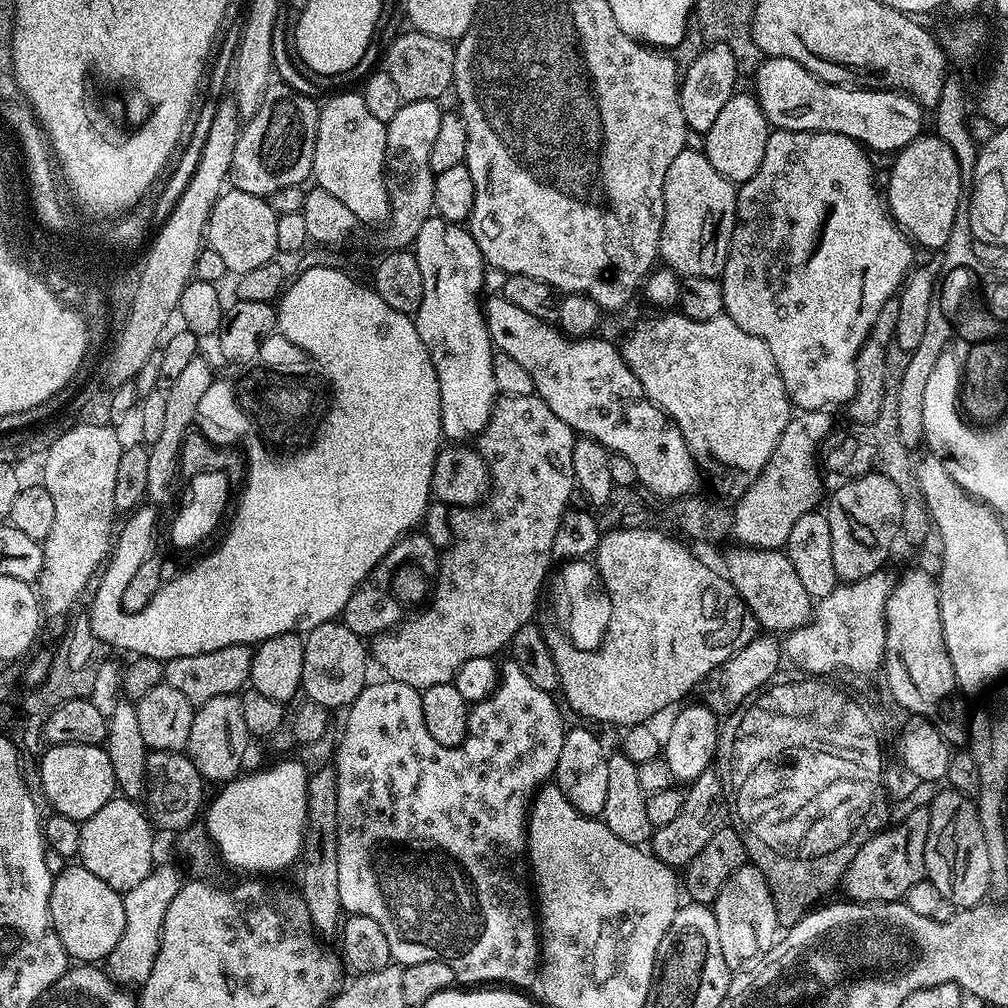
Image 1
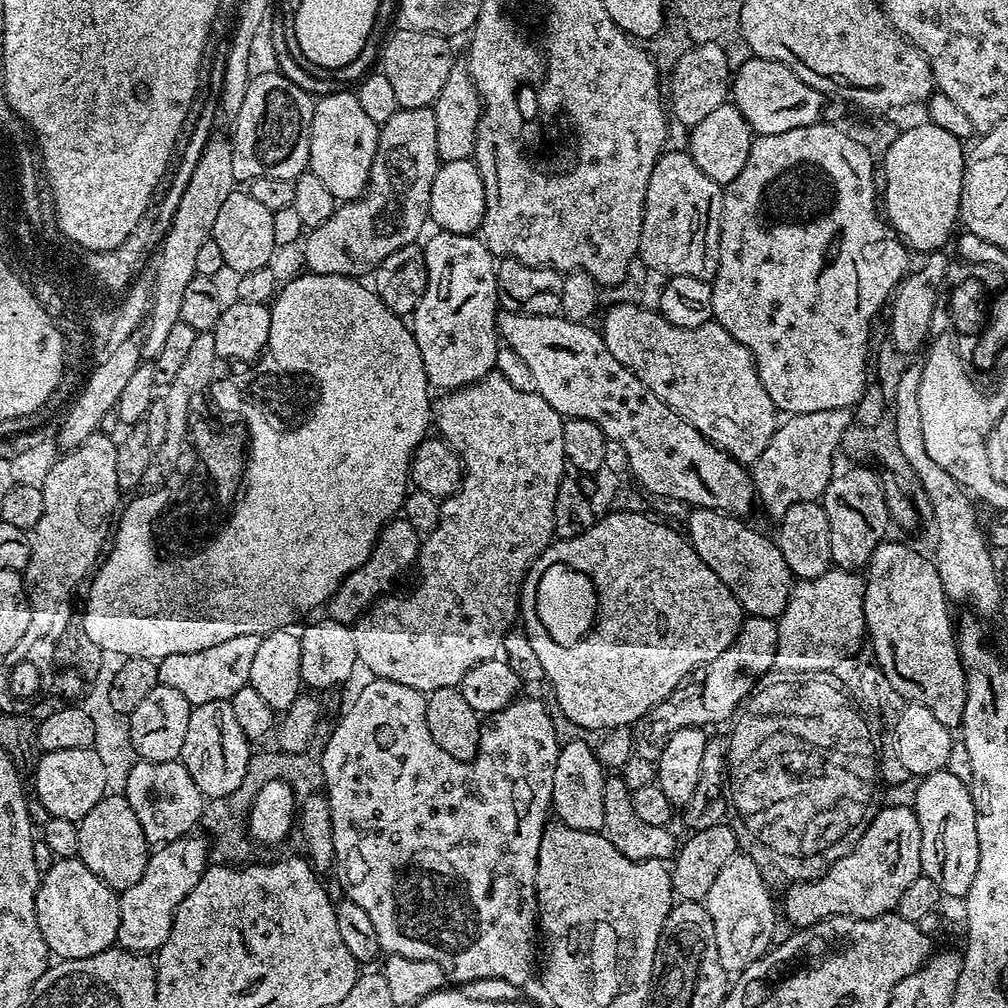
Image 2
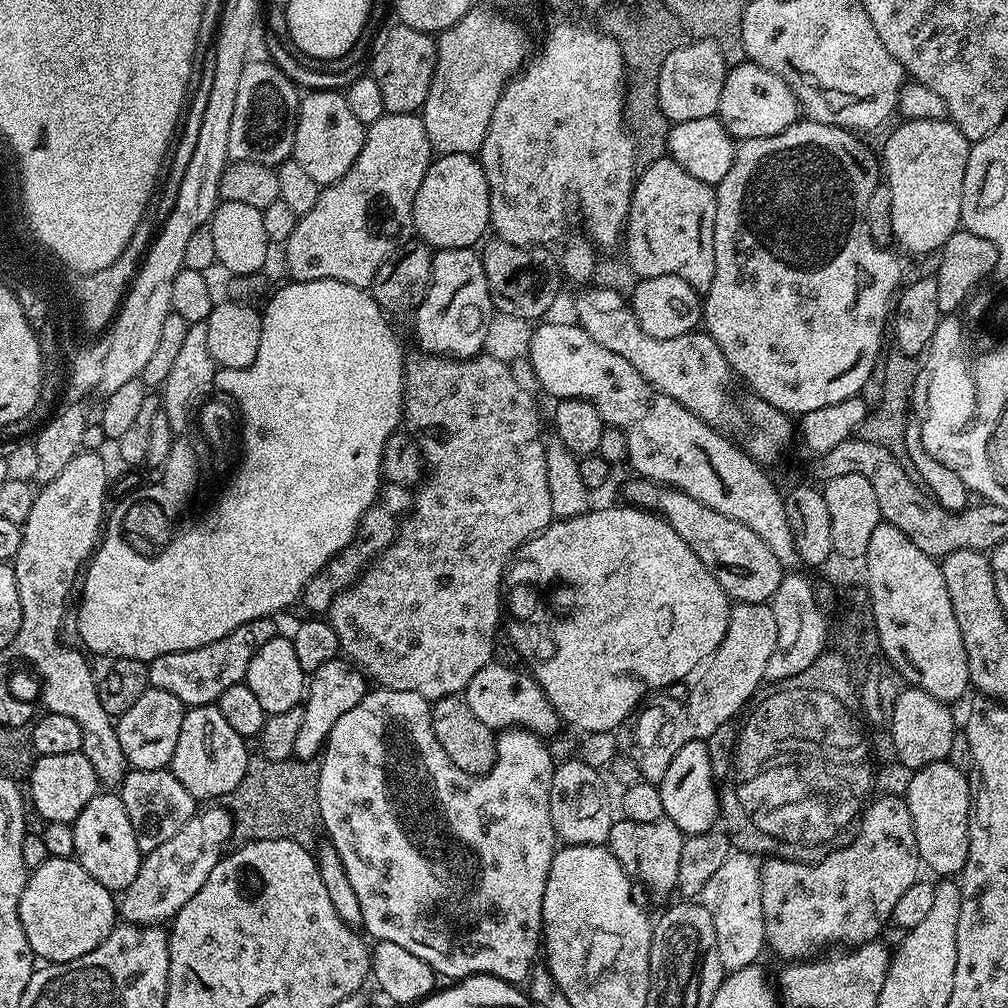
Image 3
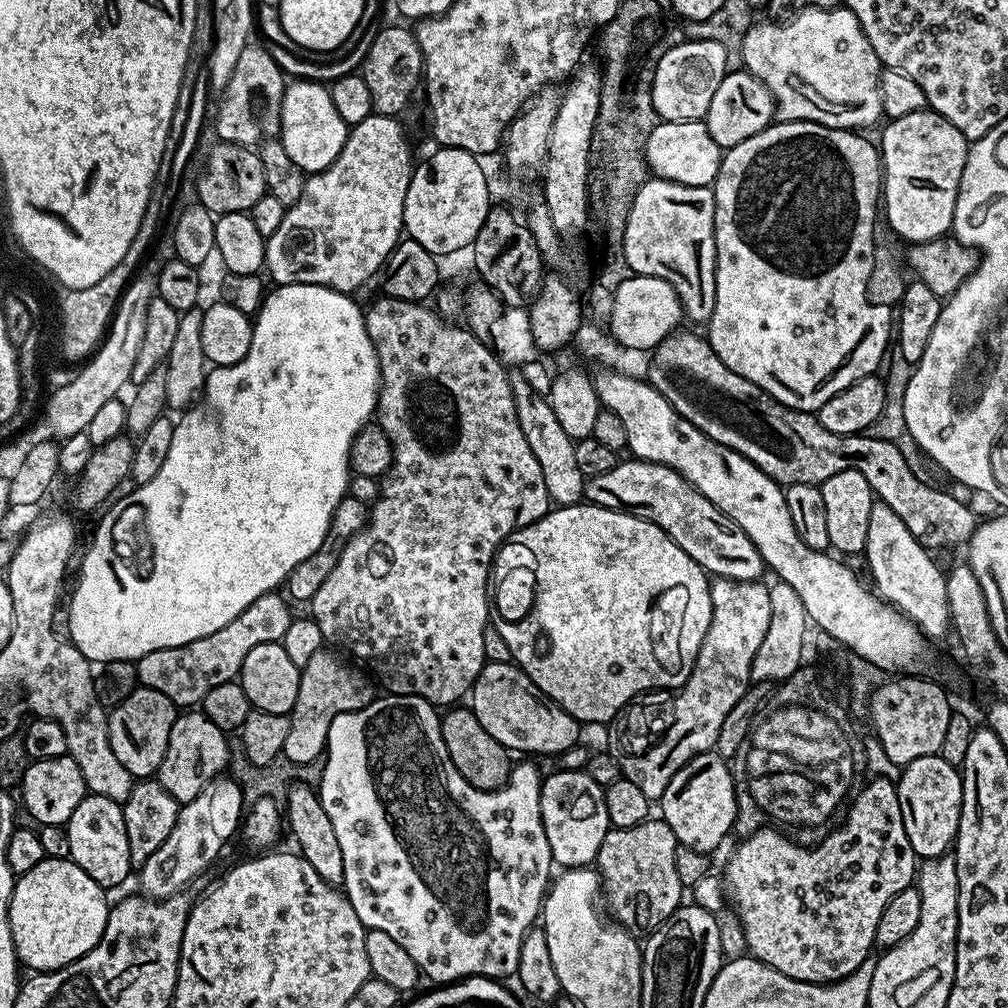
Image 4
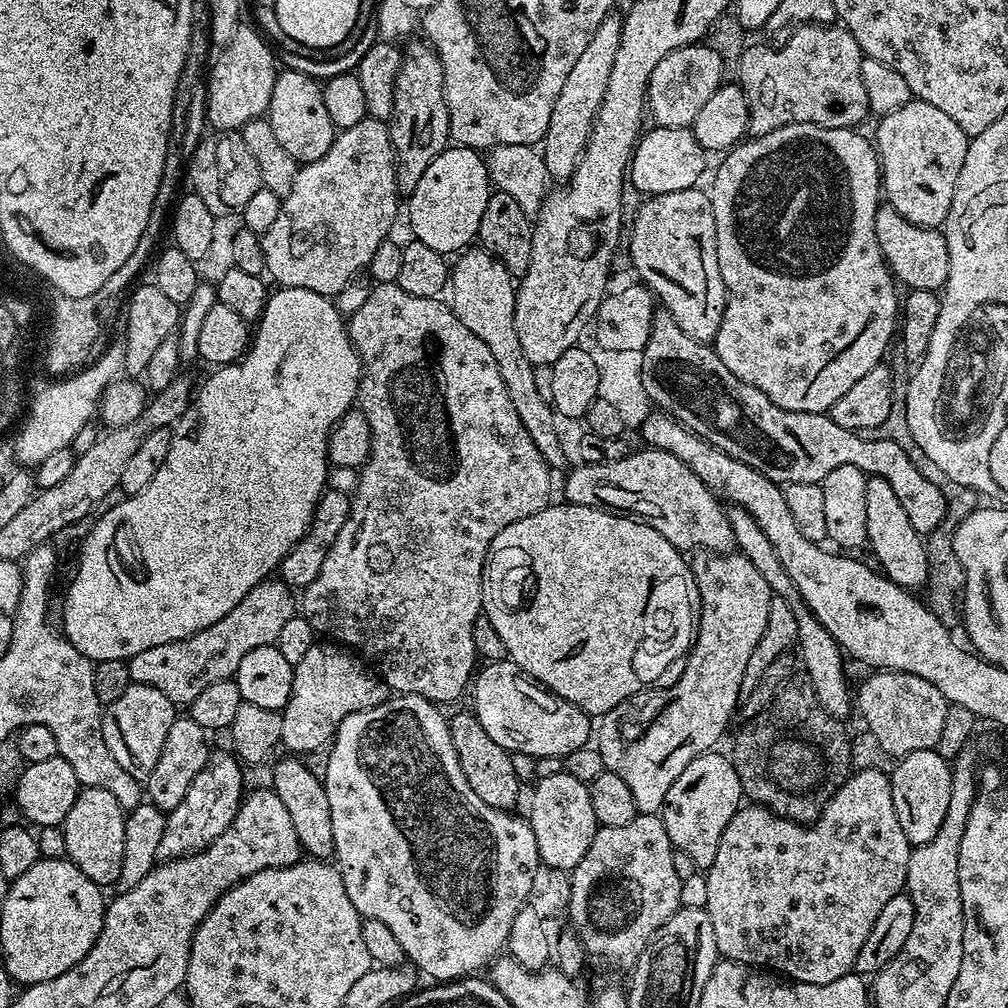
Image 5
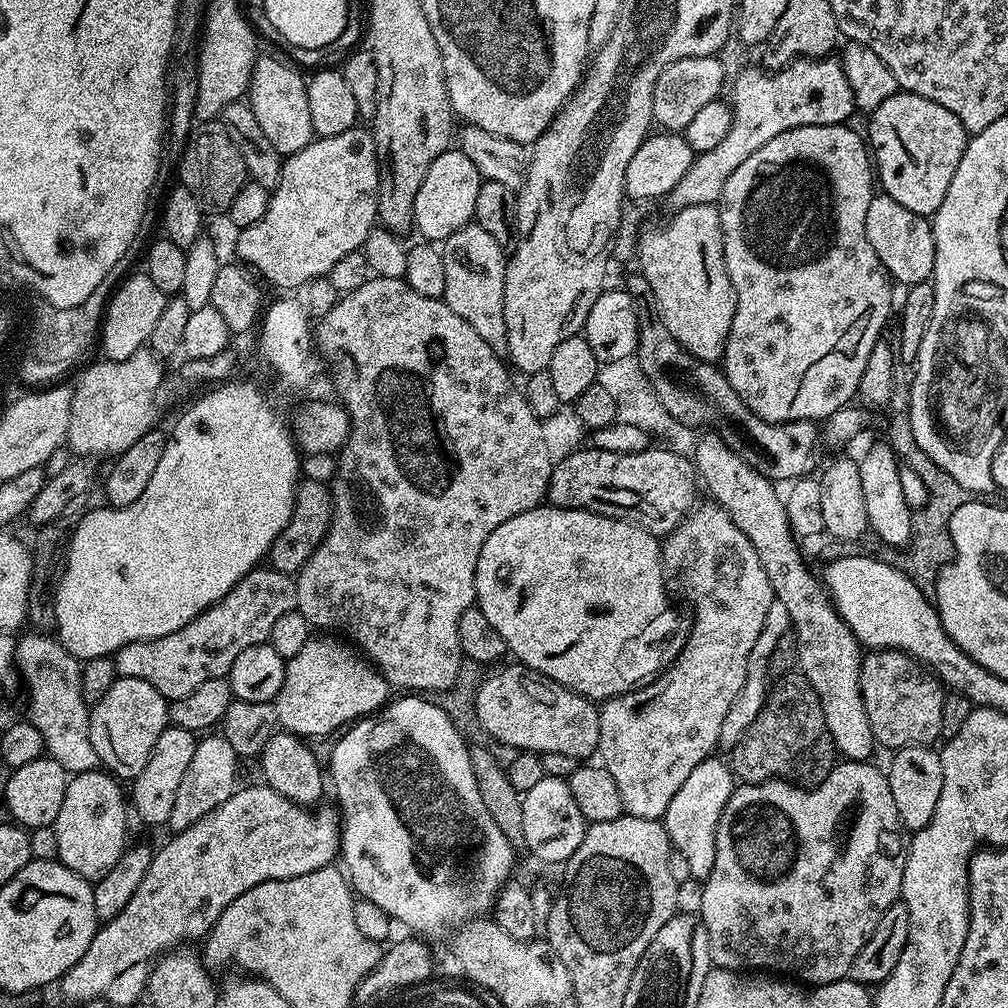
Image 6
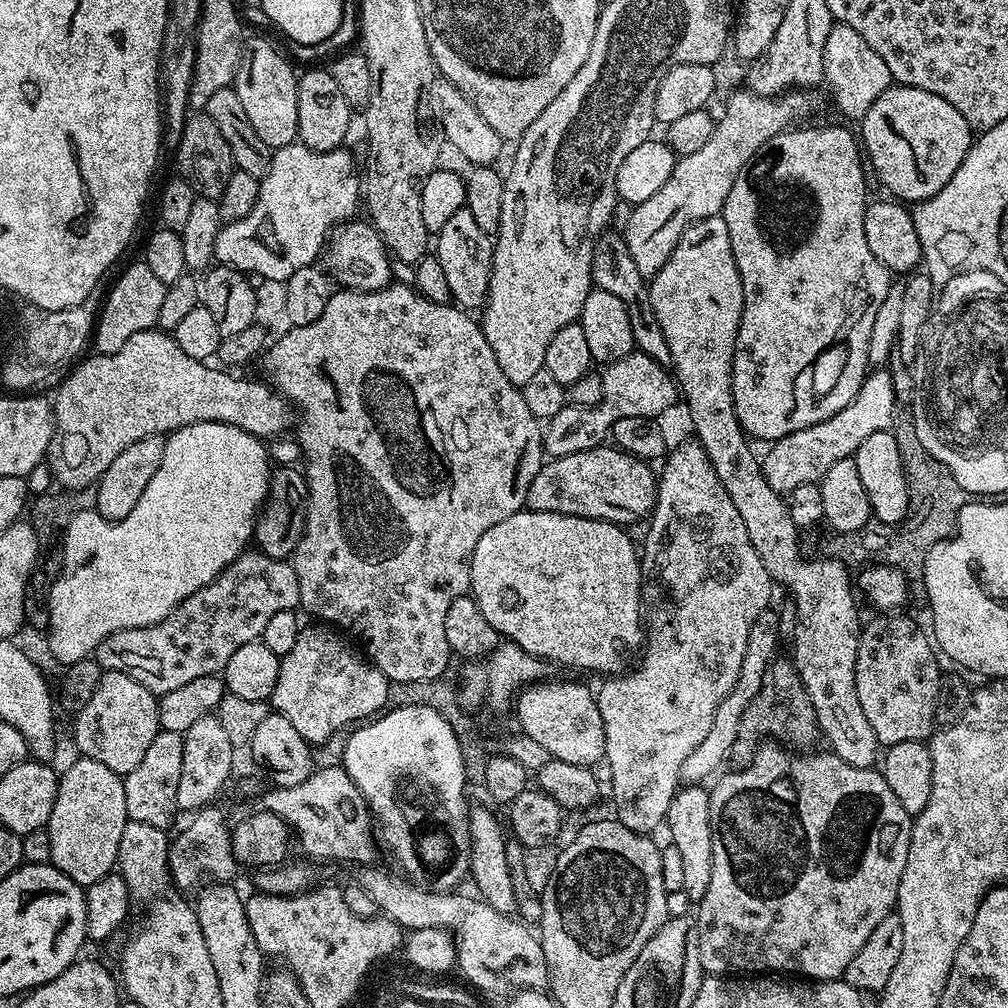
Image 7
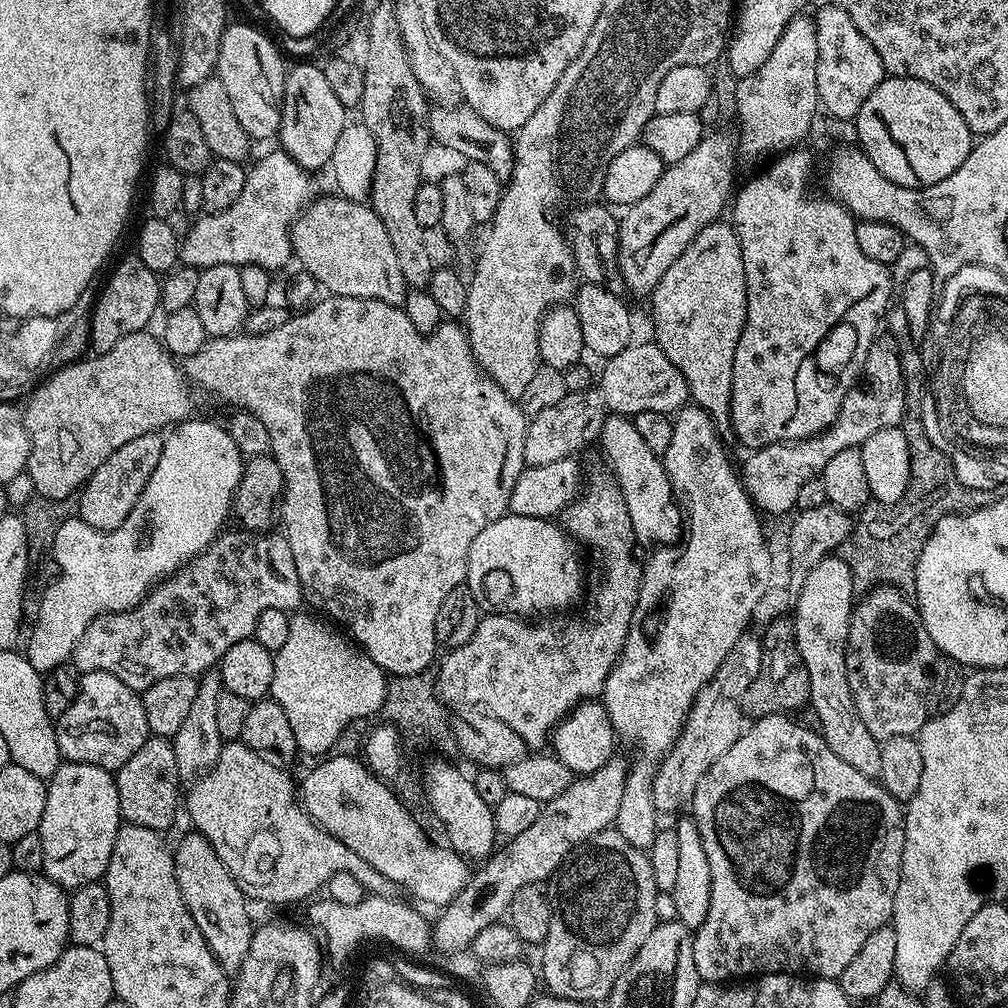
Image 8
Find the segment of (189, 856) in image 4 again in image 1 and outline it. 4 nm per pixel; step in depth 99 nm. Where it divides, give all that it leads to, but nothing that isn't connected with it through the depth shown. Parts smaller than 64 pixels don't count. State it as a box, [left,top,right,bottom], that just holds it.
[106,864,182,986]

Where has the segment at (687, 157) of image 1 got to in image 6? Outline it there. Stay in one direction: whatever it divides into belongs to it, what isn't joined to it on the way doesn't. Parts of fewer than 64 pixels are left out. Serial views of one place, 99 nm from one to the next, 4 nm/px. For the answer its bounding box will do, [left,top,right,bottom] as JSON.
[638,204,736,362]

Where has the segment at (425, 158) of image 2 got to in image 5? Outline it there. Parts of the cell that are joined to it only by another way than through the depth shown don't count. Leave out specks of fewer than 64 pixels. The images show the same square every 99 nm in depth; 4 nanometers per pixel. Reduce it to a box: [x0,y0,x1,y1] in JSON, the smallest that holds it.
[260,118,396,298]

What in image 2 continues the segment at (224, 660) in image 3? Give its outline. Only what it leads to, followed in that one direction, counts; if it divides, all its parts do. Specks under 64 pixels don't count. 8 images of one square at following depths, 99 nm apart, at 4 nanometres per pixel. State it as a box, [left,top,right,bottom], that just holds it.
[158,634,261,706]

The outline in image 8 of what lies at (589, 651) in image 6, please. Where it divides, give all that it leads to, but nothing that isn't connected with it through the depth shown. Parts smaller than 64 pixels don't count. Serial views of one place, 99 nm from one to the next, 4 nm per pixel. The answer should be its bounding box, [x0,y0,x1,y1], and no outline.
[466,514,582,618]

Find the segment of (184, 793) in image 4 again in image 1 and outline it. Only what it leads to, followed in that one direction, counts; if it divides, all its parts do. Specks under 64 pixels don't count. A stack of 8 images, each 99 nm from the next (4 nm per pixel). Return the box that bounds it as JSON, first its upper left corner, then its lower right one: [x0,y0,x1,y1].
[186,695,250,782]

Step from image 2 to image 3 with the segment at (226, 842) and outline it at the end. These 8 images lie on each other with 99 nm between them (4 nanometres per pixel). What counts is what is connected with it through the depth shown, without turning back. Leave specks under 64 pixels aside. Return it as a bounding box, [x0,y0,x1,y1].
[228,757,322,851]

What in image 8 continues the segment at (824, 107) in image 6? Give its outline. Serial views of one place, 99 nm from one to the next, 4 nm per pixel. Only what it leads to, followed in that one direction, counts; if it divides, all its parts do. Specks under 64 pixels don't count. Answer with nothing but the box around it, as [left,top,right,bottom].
[618,131,738,297]

